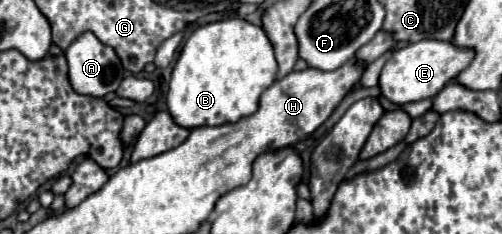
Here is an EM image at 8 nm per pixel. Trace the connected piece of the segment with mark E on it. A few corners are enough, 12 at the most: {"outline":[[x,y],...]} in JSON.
{"outline":[[449,41],[403,45],[379,89],[395,105],[435,97],[473,59]]}

